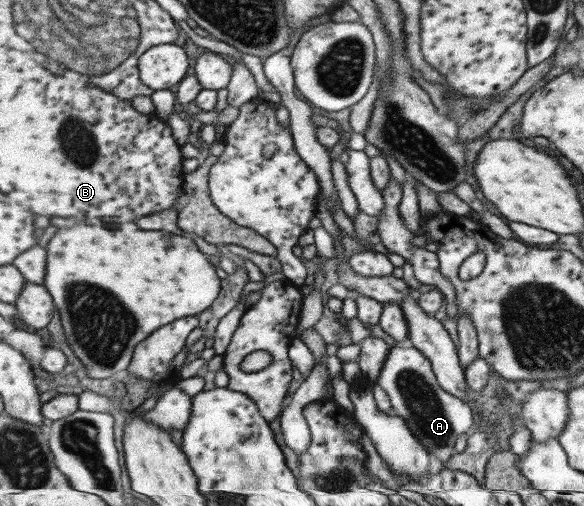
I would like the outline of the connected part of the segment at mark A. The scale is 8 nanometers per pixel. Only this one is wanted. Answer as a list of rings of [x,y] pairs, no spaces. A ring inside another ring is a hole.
[[[390,346],[374,384],[388,395],[391,413],[402,418],[427,454],[434,455],[442,465],[449,459],[457,439],[467,434],[474,423],[470,406],[438,386],[430,361],[417,348]]]

